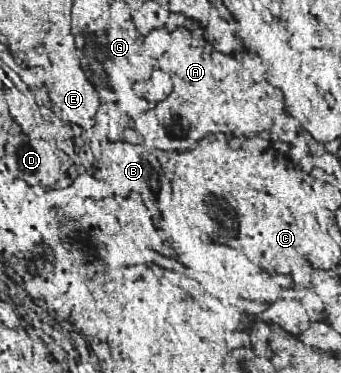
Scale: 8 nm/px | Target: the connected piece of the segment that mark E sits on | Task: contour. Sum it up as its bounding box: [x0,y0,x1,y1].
[44,35,100,127]

